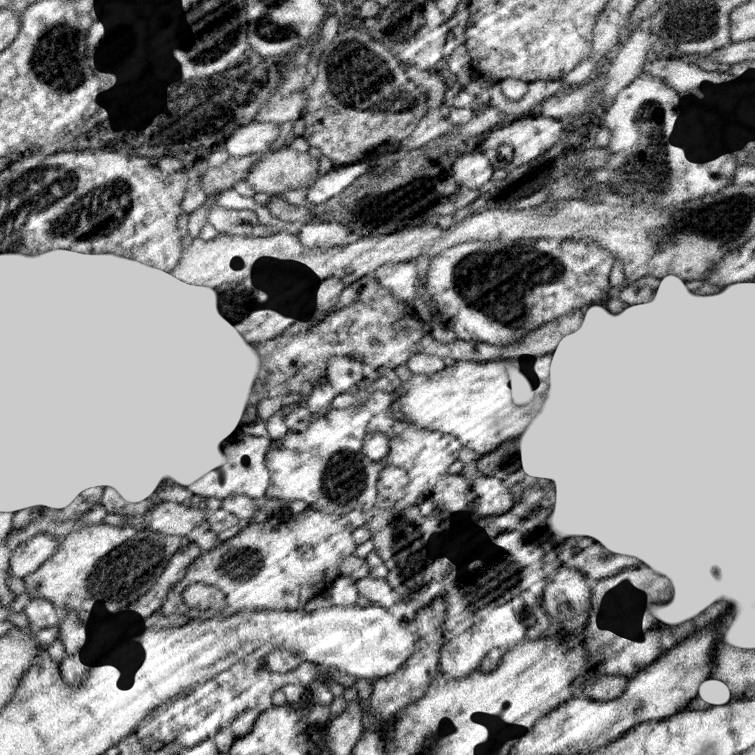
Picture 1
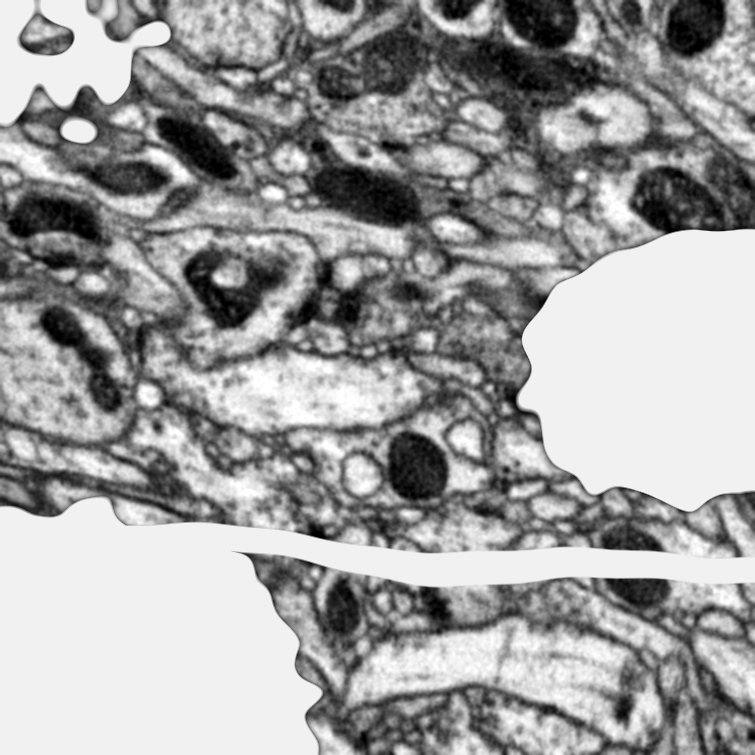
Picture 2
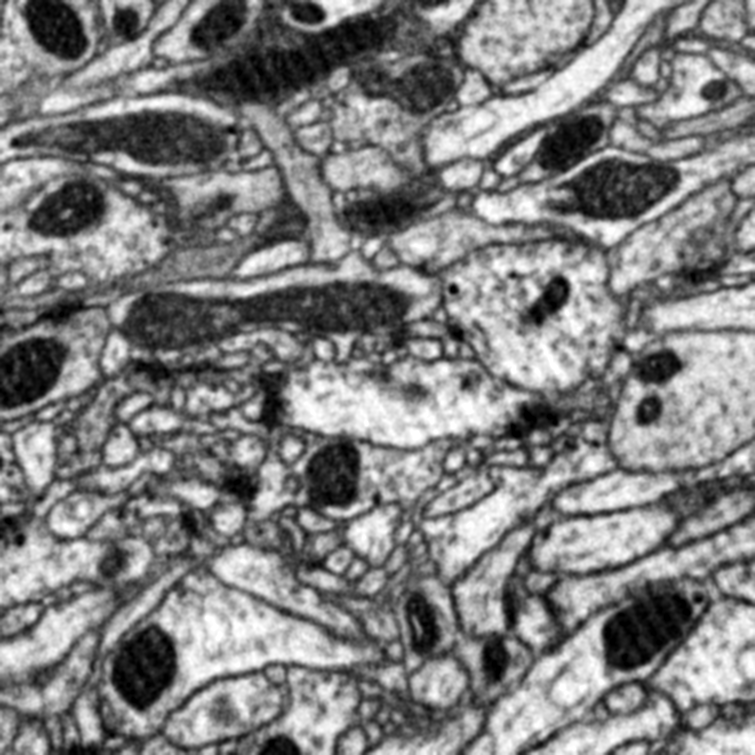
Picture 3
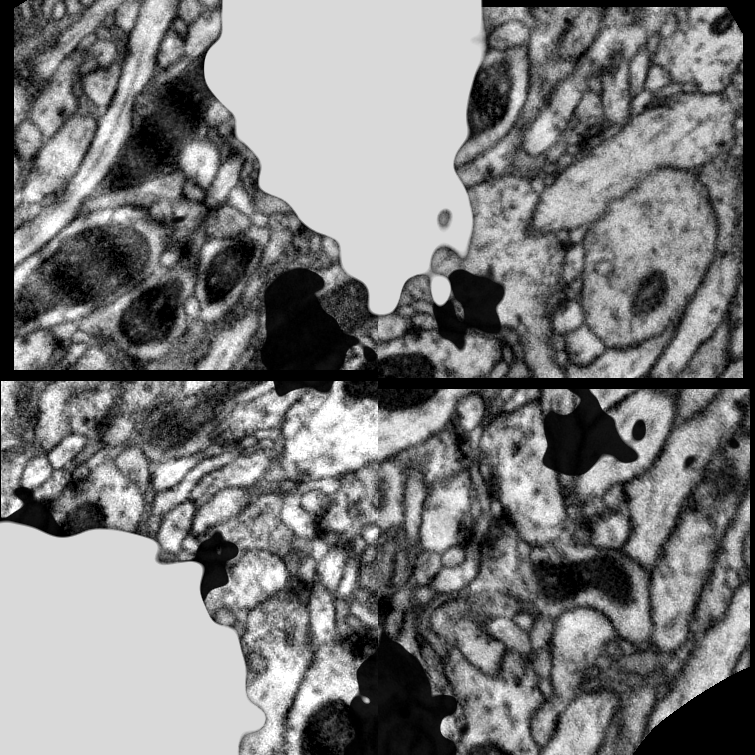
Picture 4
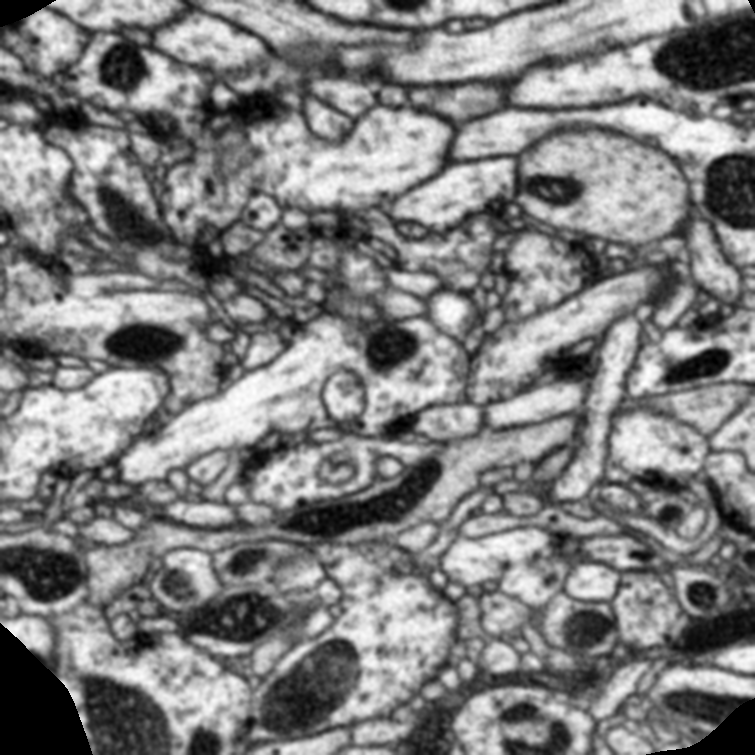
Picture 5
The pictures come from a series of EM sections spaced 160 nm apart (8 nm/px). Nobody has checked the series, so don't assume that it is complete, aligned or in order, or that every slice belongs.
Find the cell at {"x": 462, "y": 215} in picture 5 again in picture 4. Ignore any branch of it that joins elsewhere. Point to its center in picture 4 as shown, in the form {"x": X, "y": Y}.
{"x": 614, "y": 371}

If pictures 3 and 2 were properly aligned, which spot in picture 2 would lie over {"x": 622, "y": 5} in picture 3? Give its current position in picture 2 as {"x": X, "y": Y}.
{"x": 132, "y": 0}

